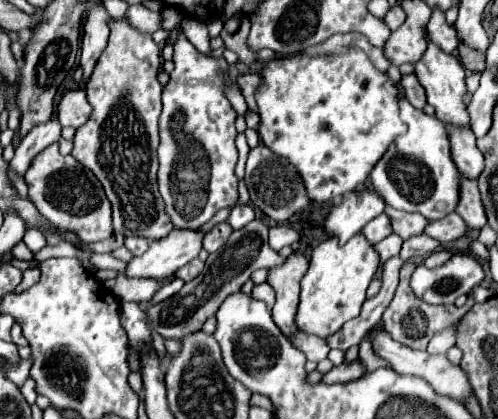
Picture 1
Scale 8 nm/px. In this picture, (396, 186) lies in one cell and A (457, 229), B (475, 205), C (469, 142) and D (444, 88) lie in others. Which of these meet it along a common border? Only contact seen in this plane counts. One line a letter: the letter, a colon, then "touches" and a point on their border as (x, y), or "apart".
A: touches (441, 218)
B: touches (459, 194)
C: touches (451, 153)
D: touches (440, 120)

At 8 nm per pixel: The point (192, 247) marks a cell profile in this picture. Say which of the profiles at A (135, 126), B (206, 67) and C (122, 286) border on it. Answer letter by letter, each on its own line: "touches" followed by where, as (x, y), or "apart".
A: touches (163, 237)
B: touches (185, 228)
C: touches (148, 278)

